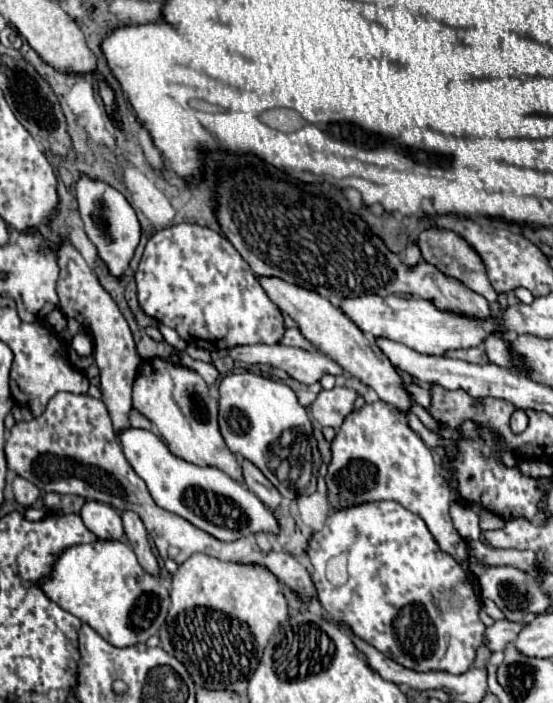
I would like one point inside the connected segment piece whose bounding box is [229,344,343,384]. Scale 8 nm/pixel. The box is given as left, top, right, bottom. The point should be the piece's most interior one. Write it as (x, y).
(307, 367)

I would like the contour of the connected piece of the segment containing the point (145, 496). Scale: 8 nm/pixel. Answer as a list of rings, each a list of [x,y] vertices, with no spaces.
[[[57,392],[45,412],[31,422],[17,422],[11,428],[11,436],[5,444],[7,466],[21,478],[33,482],[43,492],[55,494],[77,494],[85,500],[97,500],[113,506],[115,510],[131,510],[145,524],[151,540],[155,542],[163,560],[171,558],[177,564],[185,562],[191,554],[203,552],[207,556],[225,560],[225,562],[241,562],[241,564],[259,564],[267,568],[279,582],[289,586],[297,598],[305,604],[317,598],[311,574],[299,560],[283,550],[259,552],[251,546],[249,538],[239,538],[233,542],[221,542],[211,534],[199,530],[185,518],[159,508],[145,482],[135,474],[135,470],[125,460],[117,438],[113,436],[113,426],[109,412],[103,400],[91,398],[87,394],[71,394]]]

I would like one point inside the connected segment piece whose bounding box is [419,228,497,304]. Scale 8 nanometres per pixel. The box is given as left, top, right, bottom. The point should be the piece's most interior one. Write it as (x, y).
(450, 253)

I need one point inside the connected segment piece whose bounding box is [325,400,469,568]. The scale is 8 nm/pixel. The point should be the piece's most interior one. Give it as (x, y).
(375, 456)

